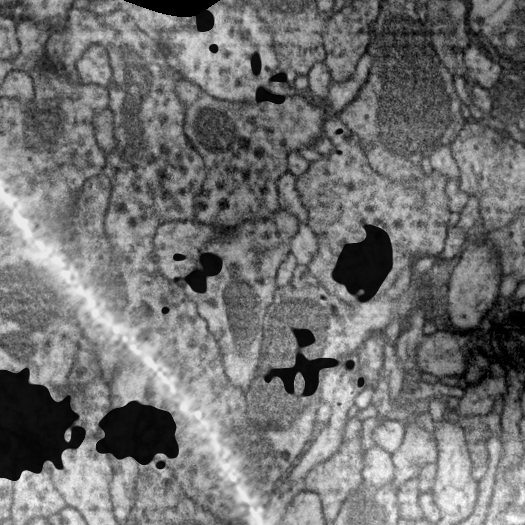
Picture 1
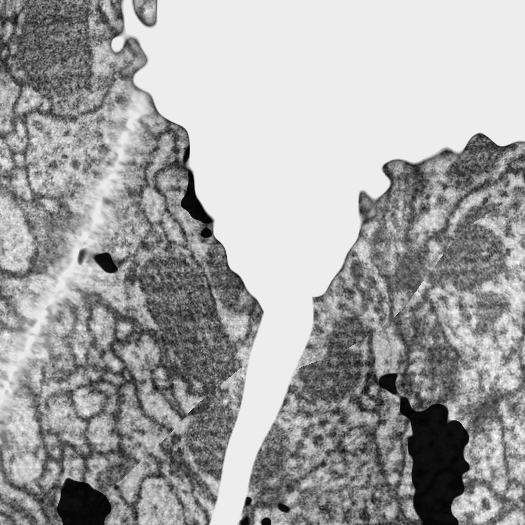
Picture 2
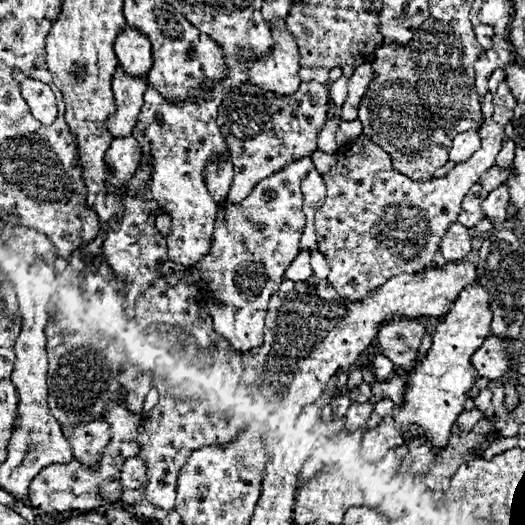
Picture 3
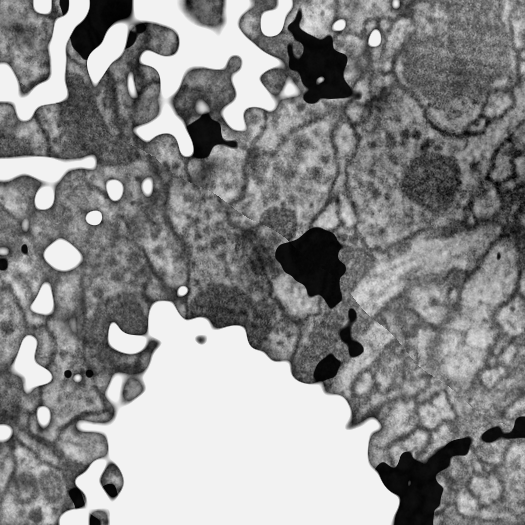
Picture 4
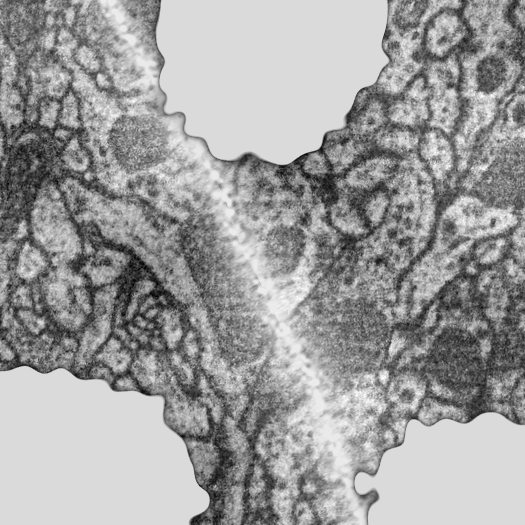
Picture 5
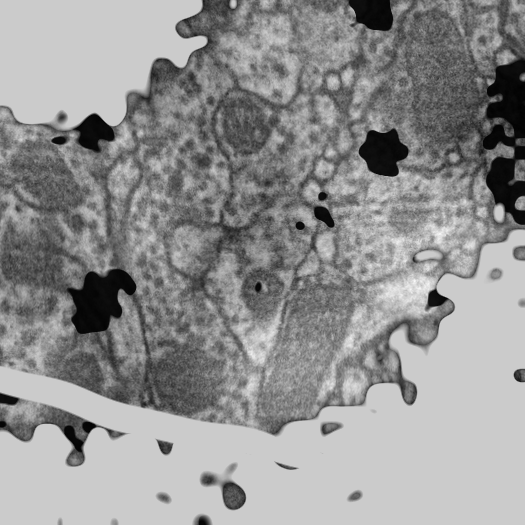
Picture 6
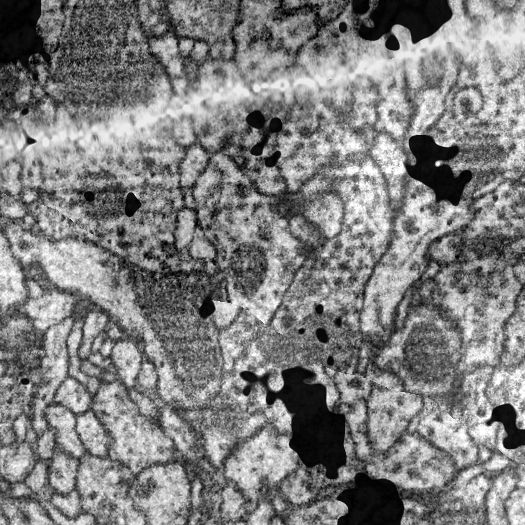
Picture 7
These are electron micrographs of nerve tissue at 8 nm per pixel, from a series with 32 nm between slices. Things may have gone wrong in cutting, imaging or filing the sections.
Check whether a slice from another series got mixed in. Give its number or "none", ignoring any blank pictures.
none

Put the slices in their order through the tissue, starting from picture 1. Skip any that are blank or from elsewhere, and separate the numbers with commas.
1, 2, 6, 7, 5, 4, 3

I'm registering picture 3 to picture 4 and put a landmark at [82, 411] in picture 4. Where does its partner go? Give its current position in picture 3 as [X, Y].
[50, 462]

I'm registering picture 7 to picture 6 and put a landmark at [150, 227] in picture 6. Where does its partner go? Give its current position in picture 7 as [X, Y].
[359, 201]

